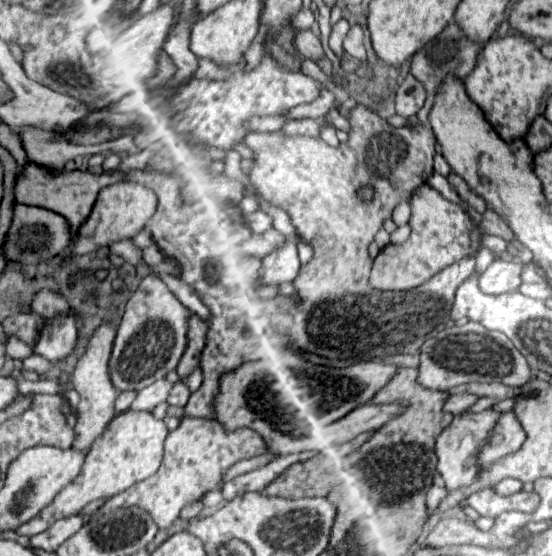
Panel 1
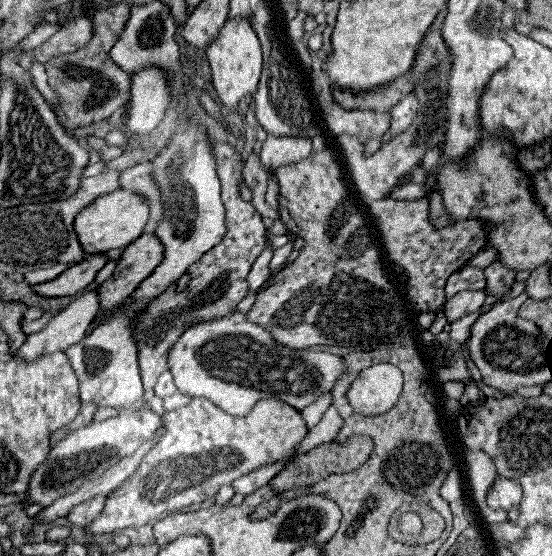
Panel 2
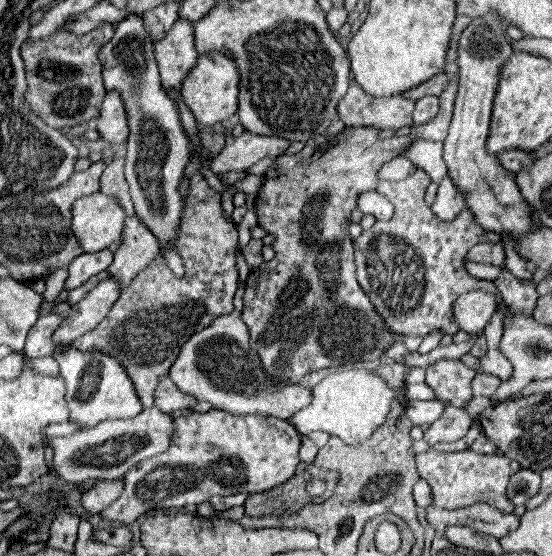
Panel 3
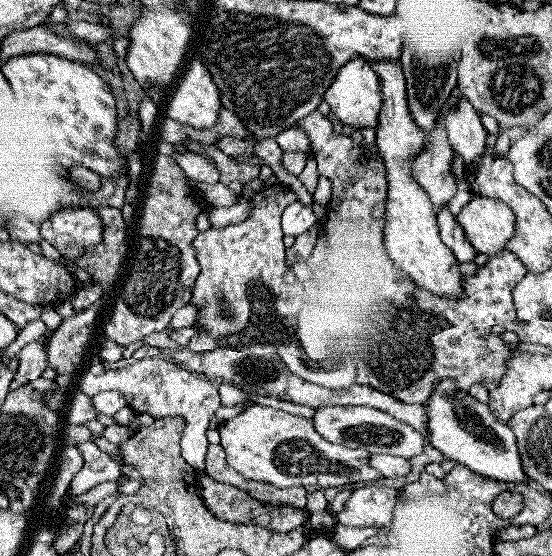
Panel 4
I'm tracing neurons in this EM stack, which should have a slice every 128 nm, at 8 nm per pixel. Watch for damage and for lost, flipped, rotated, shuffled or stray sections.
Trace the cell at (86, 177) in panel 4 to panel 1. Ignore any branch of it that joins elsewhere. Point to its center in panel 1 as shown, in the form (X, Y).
(542, 133)

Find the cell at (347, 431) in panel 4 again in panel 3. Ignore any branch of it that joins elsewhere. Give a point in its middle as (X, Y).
(108, 451)

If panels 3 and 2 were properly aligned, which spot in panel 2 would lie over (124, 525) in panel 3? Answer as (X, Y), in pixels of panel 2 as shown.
(134, 523)

